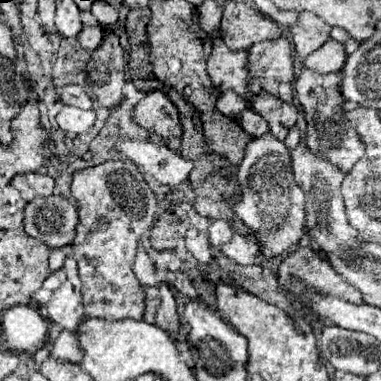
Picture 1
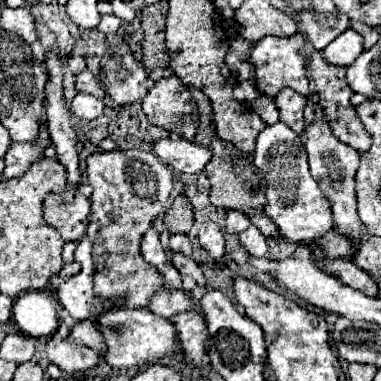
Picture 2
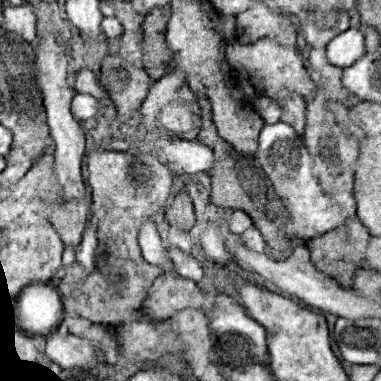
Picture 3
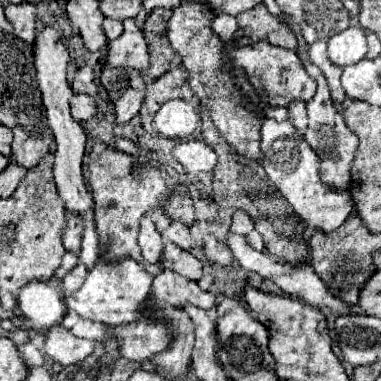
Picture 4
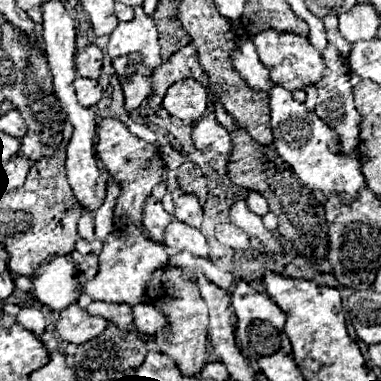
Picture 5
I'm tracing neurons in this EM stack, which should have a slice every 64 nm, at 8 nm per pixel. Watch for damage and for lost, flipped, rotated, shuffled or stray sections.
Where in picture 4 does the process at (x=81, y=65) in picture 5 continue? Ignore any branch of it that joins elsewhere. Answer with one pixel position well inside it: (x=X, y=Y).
(x=83, y=83)

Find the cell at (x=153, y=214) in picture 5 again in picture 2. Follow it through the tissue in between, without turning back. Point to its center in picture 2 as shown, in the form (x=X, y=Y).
(x=156, y=255)

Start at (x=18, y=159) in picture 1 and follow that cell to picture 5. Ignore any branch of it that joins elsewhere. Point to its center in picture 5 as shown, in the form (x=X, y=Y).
(x=13, y=178)

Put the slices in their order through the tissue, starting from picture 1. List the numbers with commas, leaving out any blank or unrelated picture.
1, 2, 3, 4, 5

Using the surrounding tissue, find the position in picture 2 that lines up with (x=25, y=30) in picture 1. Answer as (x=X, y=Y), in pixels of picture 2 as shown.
(x=40, y=17)

